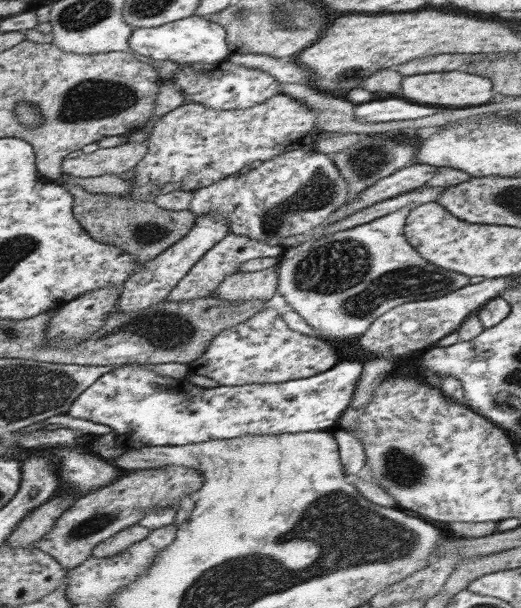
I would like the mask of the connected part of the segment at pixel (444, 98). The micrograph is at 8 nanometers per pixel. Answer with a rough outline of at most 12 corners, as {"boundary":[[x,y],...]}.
{"boundary":[[449,71],[401,80],[404,100],[440,107],[489,103],[487,77]]}

